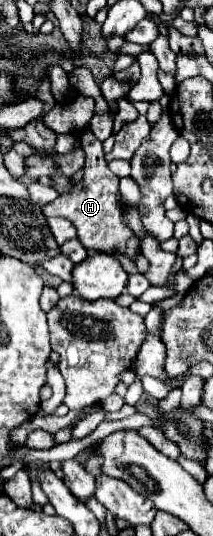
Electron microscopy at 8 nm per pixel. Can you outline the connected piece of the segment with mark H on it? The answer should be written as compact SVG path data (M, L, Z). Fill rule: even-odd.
M85 129L81 135L81 147L87 155L83 179L73 187L71 193L59 195L53 203L45 205L43 213L45 213L45 217L67 217L67 219L71 219L77 227L79 241L87 249L97 249L97 251L105 251L105 253L119 251L119 253L127 255L129 259L133 259L139 253L139 239L121 221L123 219L123 207L119 205L119 197L117 197L119 177L109 171L101 141L95 139L95 135L91 135L89 129Z

